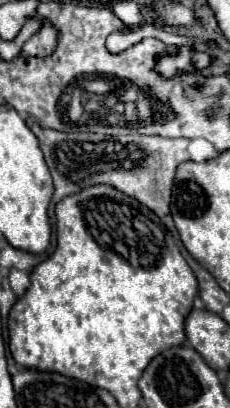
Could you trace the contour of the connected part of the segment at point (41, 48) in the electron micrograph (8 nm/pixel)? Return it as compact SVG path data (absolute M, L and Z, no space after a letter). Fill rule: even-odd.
M51 22L43 24L43 28L33 34L21 48L21 56L35 56L35 58L47 58L55 52L59 40L59 30L53 28Z

